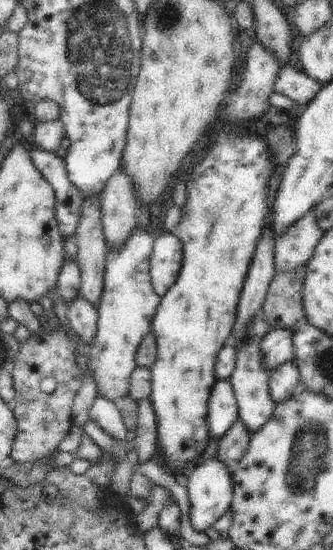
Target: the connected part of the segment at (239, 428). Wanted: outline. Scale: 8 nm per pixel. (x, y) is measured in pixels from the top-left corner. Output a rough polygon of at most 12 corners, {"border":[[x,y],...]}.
{"border":[[238,420],[221,442],[218,459],[237,472],[252,435]]}

